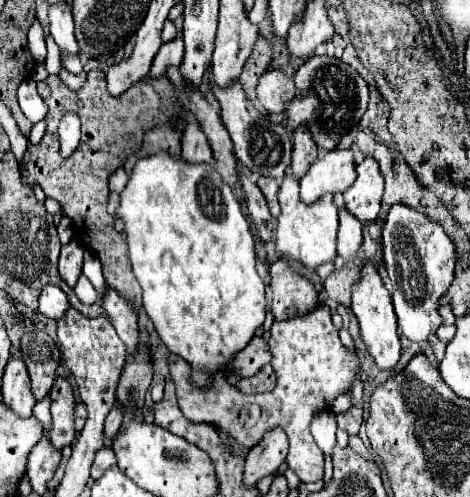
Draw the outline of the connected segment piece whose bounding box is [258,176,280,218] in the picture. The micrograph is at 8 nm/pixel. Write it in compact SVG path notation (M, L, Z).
M260 176L258 178L258 188L262 190L262 194L264 194L264 198L266 198L266 202L268 202L268 206L270 206L270 212L272 212L272 216L274 218L278 218L280 216L280 204L278 204L278 182L274 180L274 178L264 178L264 176Z

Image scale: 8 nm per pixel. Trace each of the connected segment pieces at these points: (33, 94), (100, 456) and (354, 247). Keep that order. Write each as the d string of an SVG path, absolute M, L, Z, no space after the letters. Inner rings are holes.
M26 78L26 80L20 84L20 88L18 88L18 104L20 104L24 116L26 116L32 124L40 122L40 120L46 116L46 110L48 110L46 104L42 102L42 98L38 96L38 92L36 92L36 82L34 82L32 78Z
M104 446L104 448L100 448L98 452L96 452L96 456L94 456L94 464L92 464L92 478L96 480L96 478L100 478L110 466L114 466L116 464L116 456L114 456L114 452L112 452L112 448L110 446Z
M340 210L340 230L338 230L338 256L346 262L354 262L362 248L362 224L354 216Z

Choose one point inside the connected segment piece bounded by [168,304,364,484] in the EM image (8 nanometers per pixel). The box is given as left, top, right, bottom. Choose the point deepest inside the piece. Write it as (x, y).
(312, 366)

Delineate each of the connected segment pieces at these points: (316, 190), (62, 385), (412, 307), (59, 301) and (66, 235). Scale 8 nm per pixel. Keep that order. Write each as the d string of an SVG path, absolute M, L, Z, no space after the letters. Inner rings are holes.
M350 150L322 152L300 180L300 200L314 204L326 192L346 192L356 180L356 170Z
M56 378L50 390L52 400L52 428L46 432L54 450L62 450L74 442L74 394L64 378Z
M394 204L390 208L382 238L386 272L392 284L394 312L398 318L398 332L410 342L422 344L442 324L438 300L444 296L454 278L454 244L440 224L404 204Z
M46 284L42 286L40 292L40 312L48 318L60 318L64 312L70 308L66 294L56 286L56 284Z
M62 216L60 224L58 224L58 238L60 238L60 244L66 246L72 238L74 238L74 232L72 232L72 220L68 216Z

